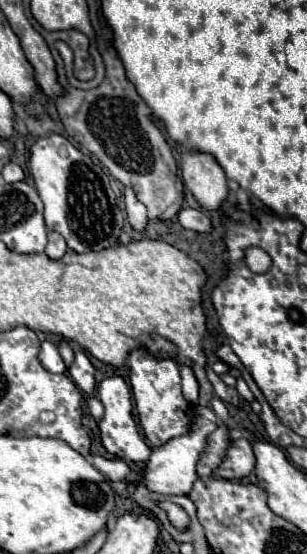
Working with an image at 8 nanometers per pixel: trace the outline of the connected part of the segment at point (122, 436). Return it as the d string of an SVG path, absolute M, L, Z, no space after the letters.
M108 376L98 384L98 398L104 404L104 416L98 422L100 428L100 440L104 444L104 448L122 458L122 460L148 460L150 456L150 448L146 446L146 442L142 440L142 436L138 434L136 422L132 418L132 396L130 390L126 386L126 382L120 376Z

